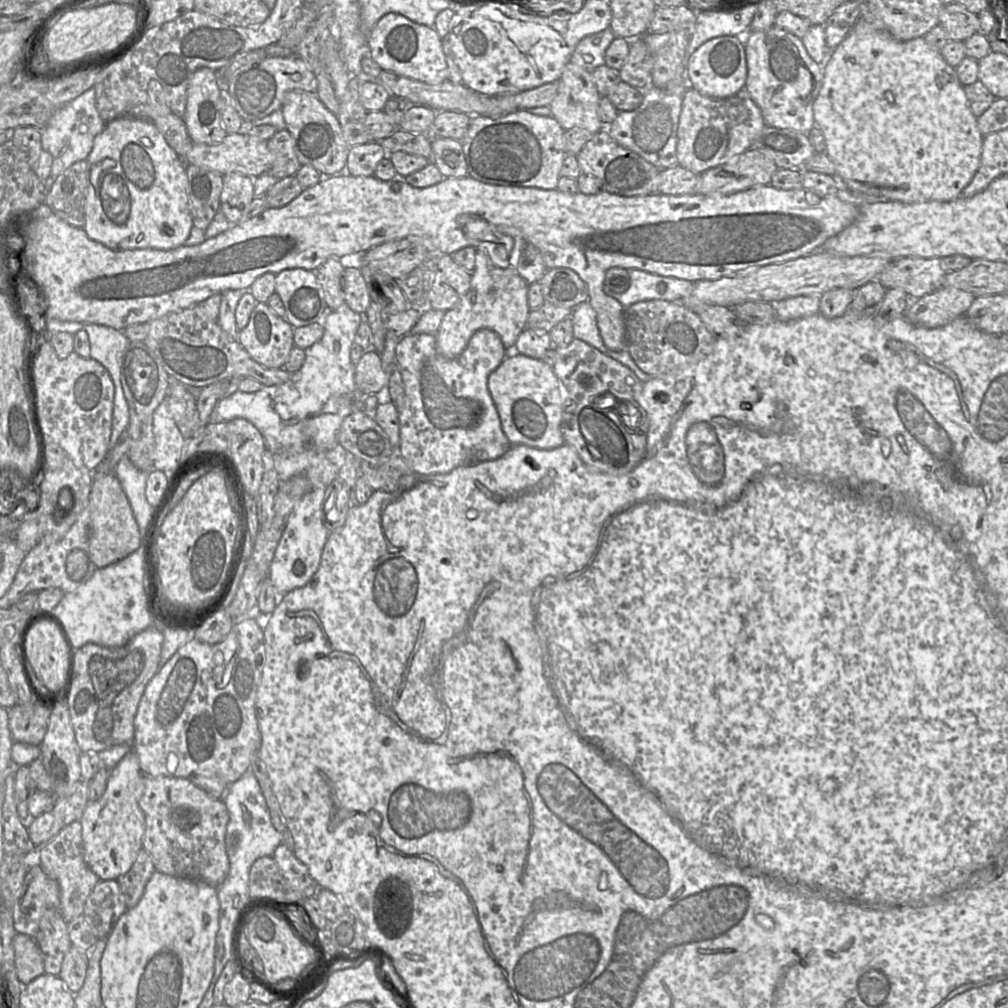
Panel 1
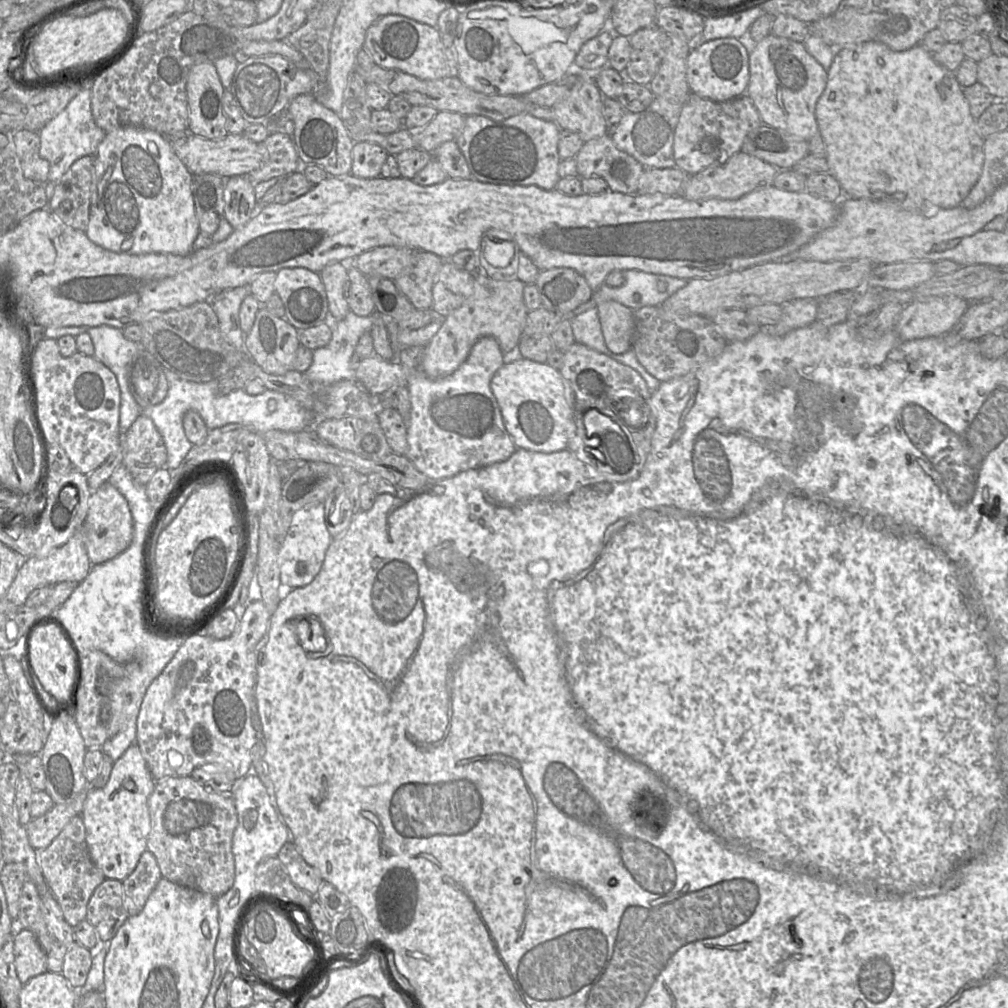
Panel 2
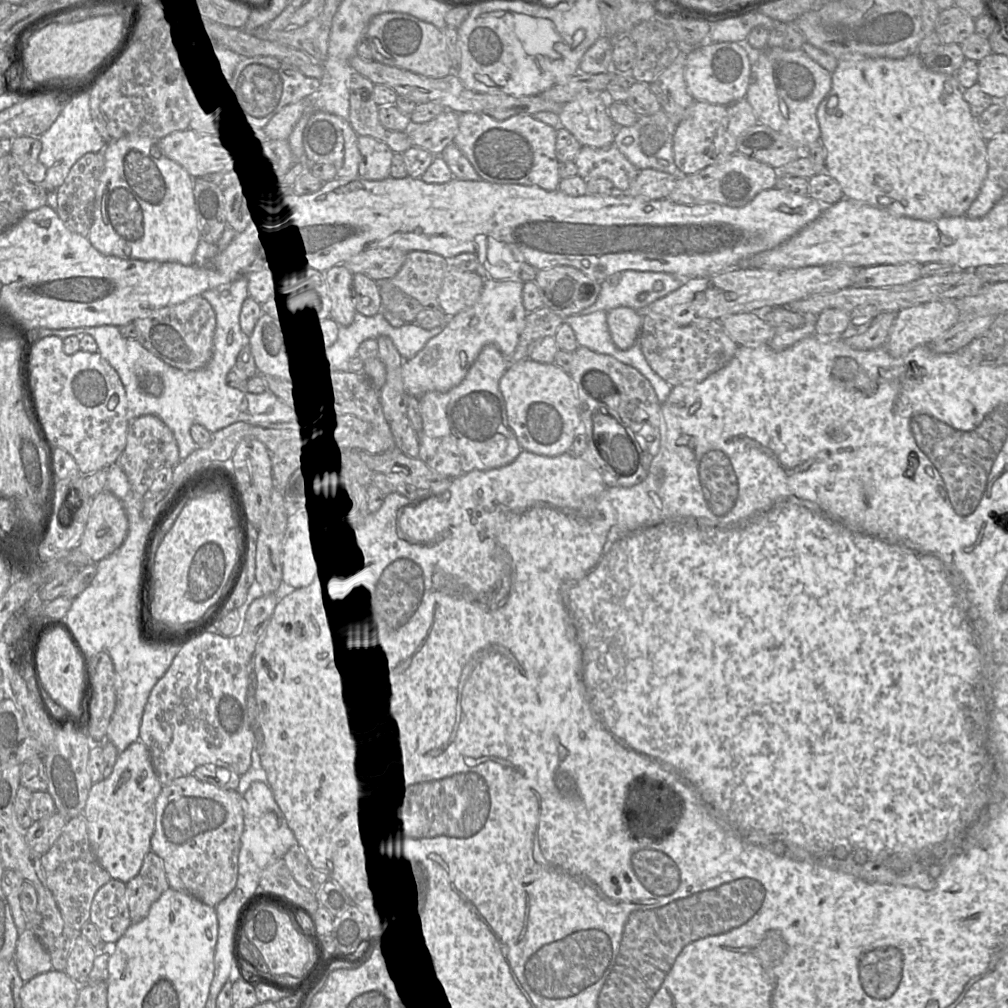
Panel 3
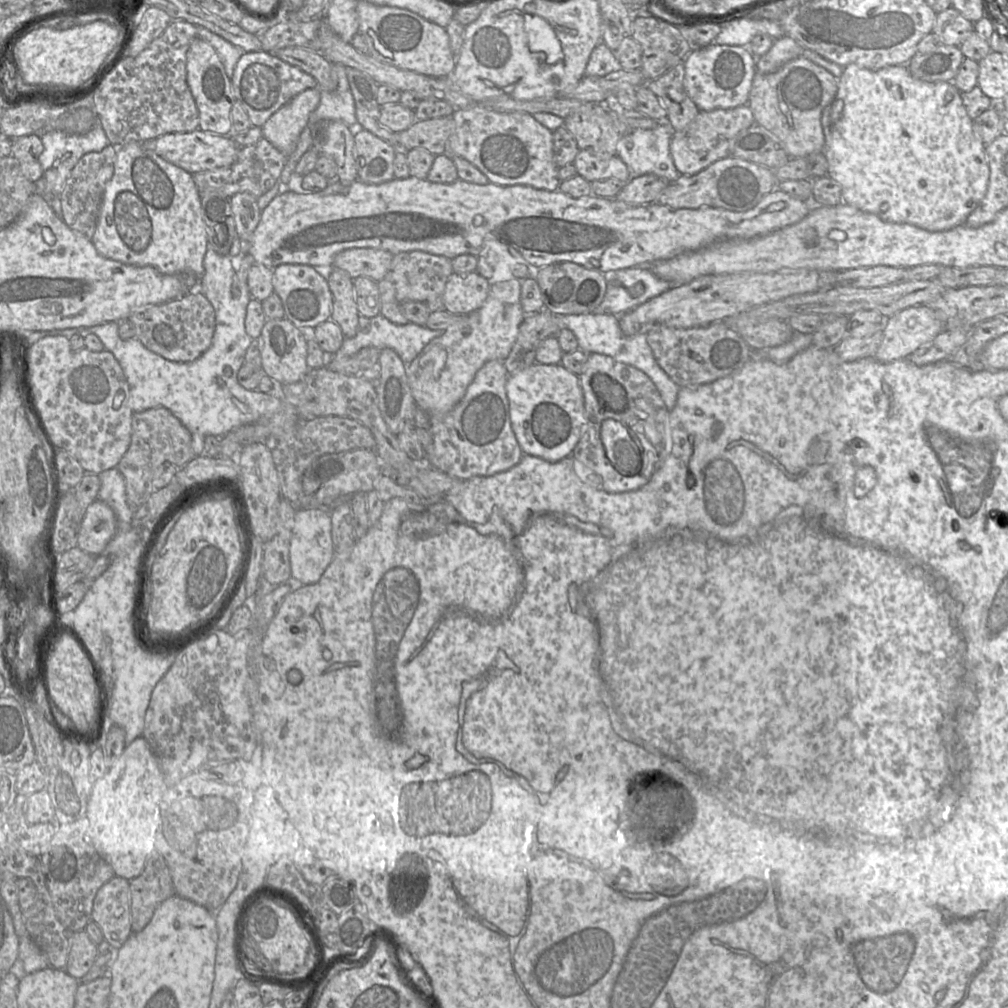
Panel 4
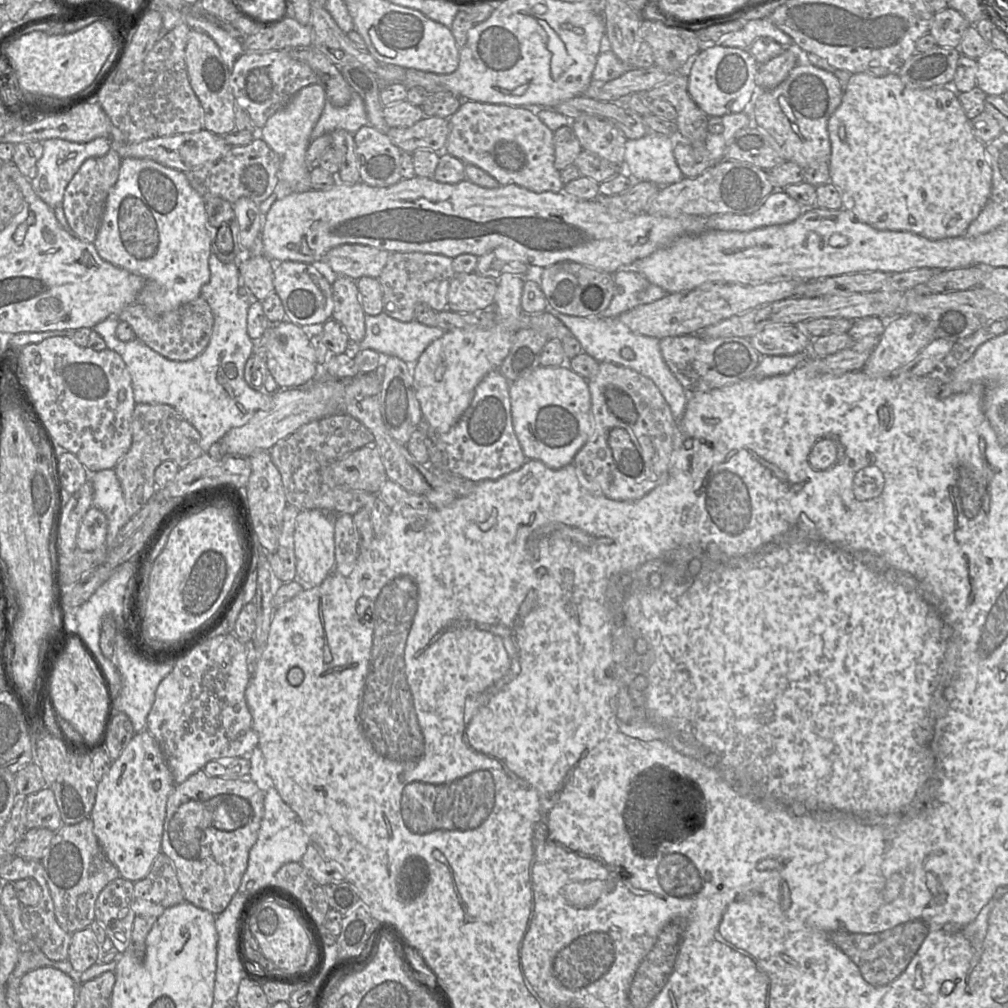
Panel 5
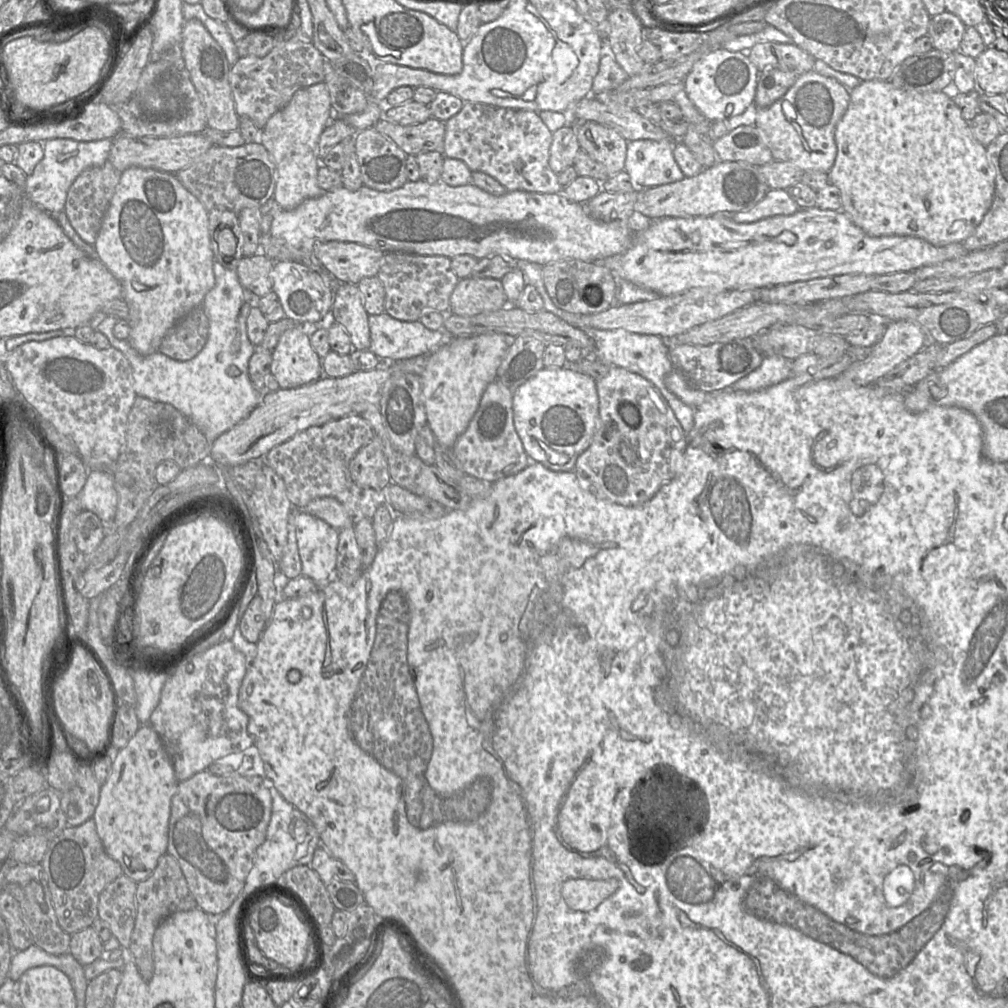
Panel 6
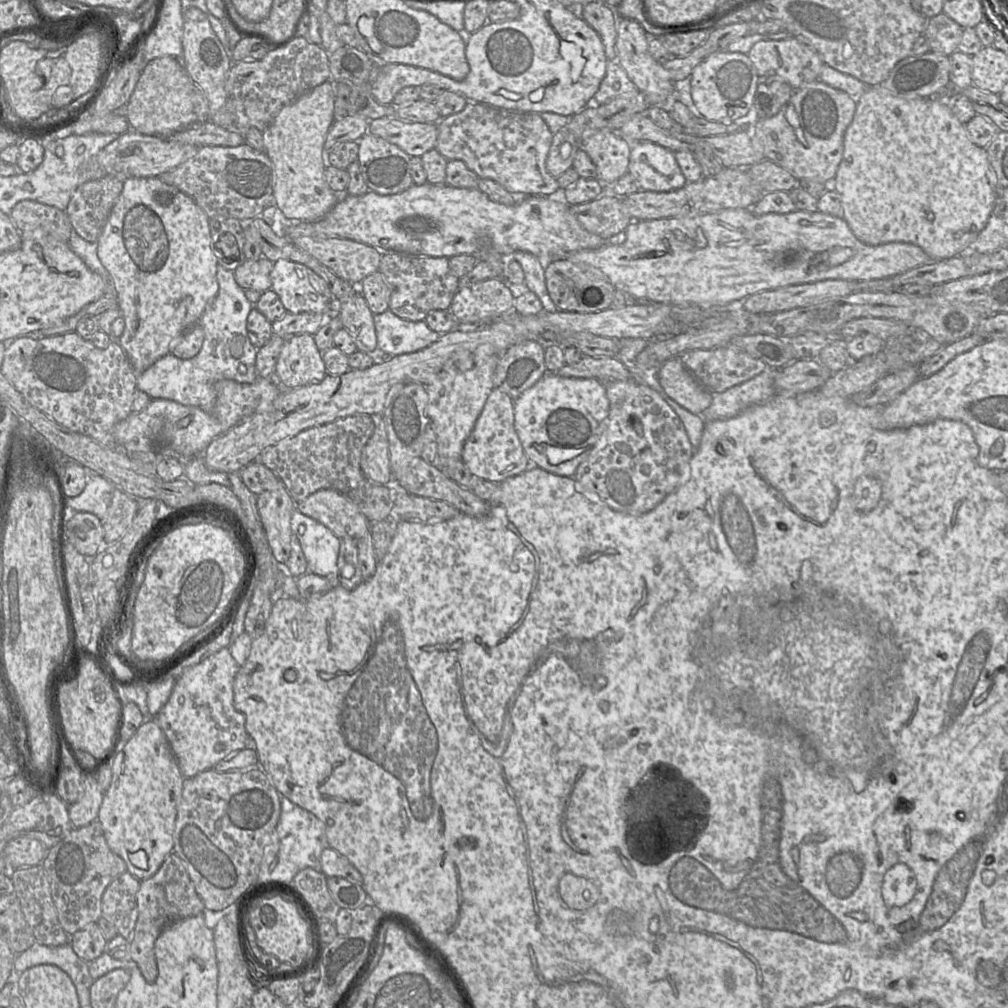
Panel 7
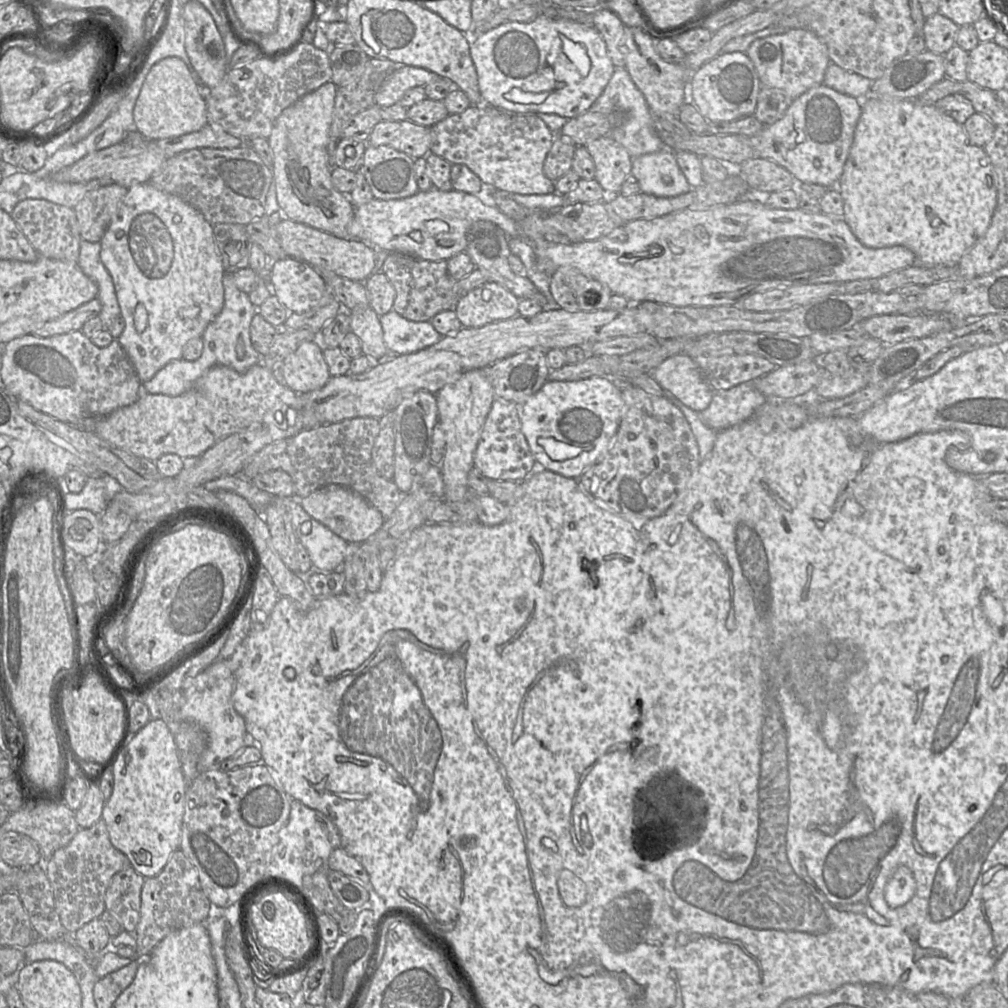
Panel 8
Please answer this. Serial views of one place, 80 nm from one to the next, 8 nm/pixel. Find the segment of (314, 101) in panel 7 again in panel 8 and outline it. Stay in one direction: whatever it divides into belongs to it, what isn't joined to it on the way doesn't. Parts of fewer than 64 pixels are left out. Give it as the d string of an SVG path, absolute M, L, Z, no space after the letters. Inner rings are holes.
M329 81L287 107L275 120L268 144L273 151L273 181L277 202L295 222L351 240L348 225L354 218L354 205L331 181L327 143L337 86Z

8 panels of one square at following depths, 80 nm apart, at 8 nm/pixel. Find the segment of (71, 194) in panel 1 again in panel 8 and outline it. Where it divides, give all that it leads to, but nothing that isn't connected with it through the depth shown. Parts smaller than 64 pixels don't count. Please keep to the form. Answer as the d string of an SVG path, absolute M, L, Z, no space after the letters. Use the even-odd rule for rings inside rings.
M112 183L89 191L78 202L73 209L83 240L100 243L126 193L127 188Z

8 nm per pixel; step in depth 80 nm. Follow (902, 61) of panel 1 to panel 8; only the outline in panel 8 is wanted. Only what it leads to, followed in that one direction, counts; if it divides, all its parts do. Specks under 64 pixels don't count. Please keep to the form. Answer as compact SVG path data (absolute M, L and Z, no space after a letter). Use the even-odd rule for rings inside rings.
M866 97L862 100L861 116L857 122L853 143L836 188L843 198L844 220L864 246L869 248L905 246L915 254L916 265L924 267L957 266L962 256L988 230L998 200L997 176L985 149L971 144L963 125L956 122L951 116L941 111L936 105L924 104L918 99L885 100Z

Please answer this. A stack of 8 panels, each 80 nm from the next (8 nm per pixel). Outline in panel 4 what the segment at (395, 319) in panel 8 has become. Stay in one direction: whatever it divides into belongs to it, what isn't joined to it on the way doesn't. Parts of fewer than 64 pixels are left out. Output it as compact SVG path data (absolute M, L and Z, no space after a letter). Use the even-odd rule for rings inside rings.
M360 314L357 334L351 338L345 337L340 349L330 357L351 357L356 355L362 348L372 346L380 350L391 348L397 352L405 364L410 364L430 341L442 336L443 333L444 331L442 330L432 330L426 326L410 322L404 325L394 324L382 314L373 318L368 318Z

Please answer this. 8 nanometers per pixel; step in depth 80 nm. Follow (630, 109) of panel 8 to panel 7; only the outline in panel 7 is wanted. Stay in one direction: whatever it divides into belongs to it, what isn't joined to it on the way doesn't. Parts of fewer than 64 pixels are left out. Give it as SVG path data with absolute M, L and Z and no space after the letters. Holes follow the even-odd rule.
M609 60L606 74L593 97L593 104L605 104L625 93L638 90L617 60Z

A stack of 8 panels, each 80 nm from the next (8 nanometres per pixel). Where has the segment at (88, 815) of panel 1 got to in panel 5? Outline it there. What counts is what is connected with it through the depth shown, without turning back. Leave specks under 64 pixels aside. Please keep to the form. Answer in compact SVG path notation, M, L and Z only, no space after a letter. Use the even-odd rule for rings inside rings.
M148 730L135 733L110 770L97 783L90 813L93 832L120 876L132 882L143 879L161 852L166 803L175 782L165 756Z

